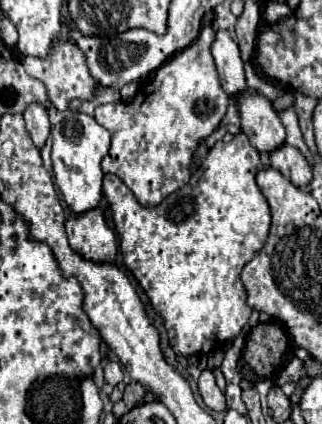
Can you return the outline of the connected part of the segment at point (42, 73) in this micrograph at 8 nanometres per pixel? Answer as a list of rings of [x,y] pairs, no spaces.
[[[54,38],[50,44],[50,50],[44,58],[36,58],[36,56],[26,56],[24,58],[24,70],[32,76],[38,78],[46,84],[48,88],[48,96],[50,102],[54,104],[56,110],[66,110],[68,102],[72,98],[78,98],[80,102],[86,100],[94,100],[94,90],[98,88],[98,82],[90,76],[88,72],[88,64],[86,64],[86,56],[84,52],[76,46],[76,42],[68,42],[64,38]]]

